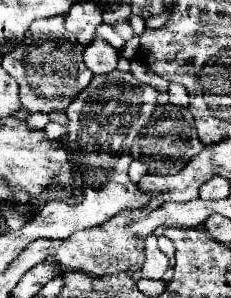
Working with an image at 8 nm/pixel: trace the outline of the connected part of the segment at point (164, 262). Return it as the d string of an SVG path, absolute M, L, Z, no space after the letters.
M151 234L151 236L145 240L145 254L147 254L147 260L145 260L145 264L143 264L141 278L161 280L163 274L167 272L167 268L169 268L169 260L167 260L167 256L159 250L159 246L157 246L157 236L155 236L155 234Z

